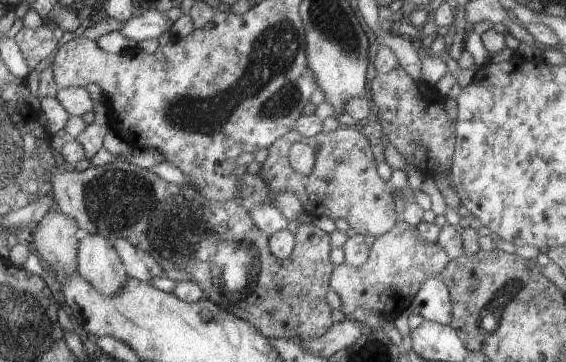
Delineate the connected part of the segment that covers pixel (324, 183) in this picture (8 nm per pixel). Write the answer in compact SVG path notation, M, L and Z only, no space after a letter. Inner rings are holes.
M341 124L335 131L322 131L310 138L302 136L297 130L290 131L272 146L269 146L269 154L256 176L267 184L271 196L281 194L281 192L295 194L309 218L325 216L332 221L343 218L349 223L350 228L355 229L355 233L361 236L371 235L379 238L396 226L400 216L395 212L392 188L387 186L387 182L382 180L377 172L378 165L373 156L370 141L365 134L360 128L344 124ZM295 142L304 142L315 150L315 166L310 175L299 174L293 170L289 162L289 151Z

